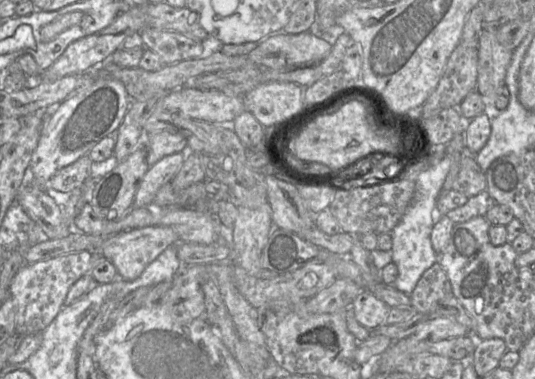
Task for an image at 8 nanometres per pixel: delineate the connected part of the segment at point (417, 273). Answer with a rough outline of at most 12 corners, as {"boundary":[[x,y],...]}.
{"boundary":[[451,167],[415,177],[415,194],[390,232],[392,283],[410,295],[438,262],[431,243],[436,202]]}

